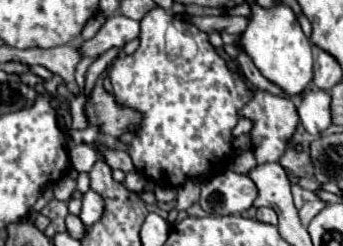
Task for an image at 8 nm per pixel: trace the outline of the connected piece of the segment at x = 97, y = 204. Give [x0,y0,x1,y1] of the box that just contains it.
[79,190,105,226]

